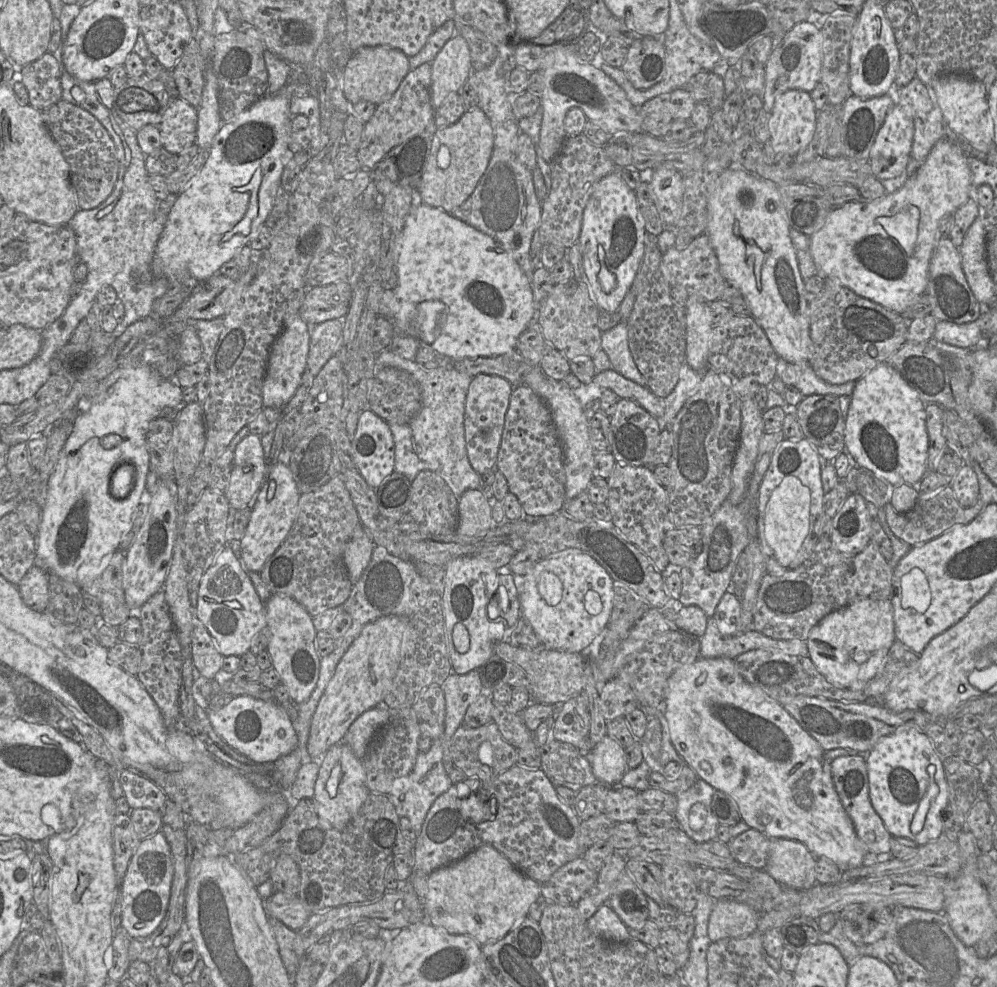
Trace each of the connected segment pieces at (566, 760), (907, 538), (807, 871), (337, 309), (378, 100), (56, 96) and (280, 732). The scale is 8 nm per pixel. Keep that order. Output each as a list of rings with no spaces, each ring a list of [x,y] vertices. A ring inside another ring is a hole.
[[[550,717],[533,732],[534,742],[541,749],[542,765],[540,769],[556,787],[565,786],[575,792],[582,787],[599,783],[592,771],[589,753],[583,753],[576,746],[555,740],[552,732],[553,723],[554,718]]]
[[[949,486],[933,490],[925,494],[919,494],[914,507],[906,513],[898,513],[888,502],[884,506],[888,527],[900,540],[911,546],[921,545],[936,538],[957,524],[965,524],[974,520],[981,512],[980,498],[969,507],[962,507],[956,500]]]
[[[771,839],[764,869],[783,887],[808,890],[818,884],[816,860],[807,847],[796,840]]]
[[[348,280],[307,288],[298,314],[307,324],[345,317],[351,297],[352,288]]]
[[[384,45],[363,47],[353,53],[344,67],[343,93],[351,105],[368,101],[377,106],[393,96],[409,71],[409,57],[402,51]]]
[[[45,53],[23,66],[21,82],[29,94],[29,105],[43,112],[62,99],[62,64],[58,53]]]
[[[240,695],[219,710],[208,709],[207,702],[206,713],[215,732],[254,763],[274,763],[297,747],[293,721],[277,703]]]

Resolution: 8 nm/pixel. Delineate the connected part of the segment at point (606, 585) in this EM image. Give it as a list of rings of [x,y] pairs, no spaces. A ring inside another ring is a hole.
[[[574,548],[551,554],[537,561],[525,575],[514,575],[521,606],[521,617],[527,619],[545,648],[581,653],[602,633],[609,623],[613,610],[614,581],[608,572],[589,554]],[[543,572],[551,572],[563,585],[560,603],[549,605],[540,595],[538,578]],[[588,591],[599,594],[602,602],[600,613],[592,615],[586,611],[584,596]]]

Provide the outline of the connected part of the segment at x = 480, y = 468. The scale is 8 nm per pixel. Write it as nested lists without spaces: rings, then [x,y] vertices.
[[[480,373],[472,377],[465,401],[464,428],[468,459],[478,474],[496,469],[505,415],[513,389],[508,380],[498,375]]]

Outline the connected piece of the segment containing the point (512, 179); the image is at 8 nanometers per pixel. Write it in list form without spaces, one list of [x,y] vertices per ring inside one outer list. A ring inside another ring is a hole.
[[[497,55],[487,67],[482,70],[474,70],[471,73],[473,87],[478,93],[478,107],[483,110],[493,129],[494,147],[487,166],[487,169],[481,177],[473,193],[469,198],[455,208],[451,214],[475,227],[481,232],[491,236],[511,253],[515,261],[526,275],[529,275],[531,269],[531,255],[529,250],[535,231],[539,228],[541,222],[541,201],[538,199],[532,179],[531,171],[520,162],[516,154],[516,139],[520,132],[518,119],[516,119],[512,108],[512,97],[505,90],[505,83],[501,78],[501,58]]]

